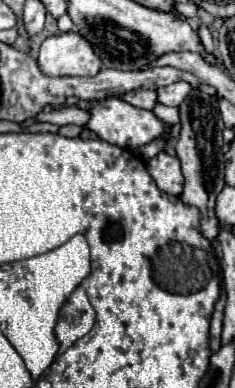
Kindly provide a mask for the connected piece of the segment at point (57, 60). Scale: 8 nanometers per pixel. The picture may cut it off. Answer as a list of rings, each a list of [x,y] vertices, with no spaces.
[[[59,33],[41,43],[39,69],[49,77],[97,75],[101,59],[79,33]]]

